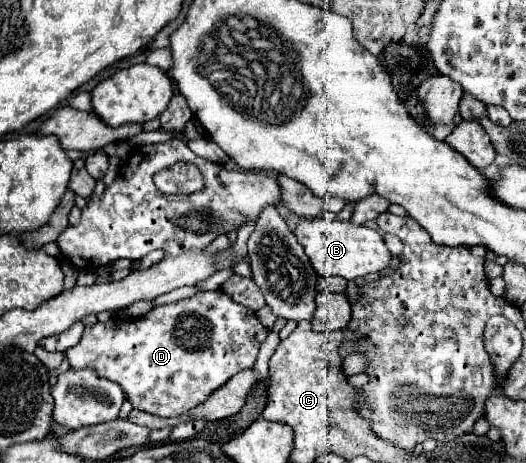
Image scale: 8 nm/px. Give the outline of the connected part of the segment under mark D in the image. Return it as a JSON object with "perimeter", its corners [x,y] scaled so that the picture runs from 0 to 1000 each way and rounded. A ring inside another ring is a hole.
{"perimeter":[[[409,626],[409,631],[382,631],[382,635],[375,635],[375,639],[363,639],[363,644],[329,652],[329,657],[302,661],[302,665],[279,674],[272,687],[211,687],[211,691],[200,695],[200,700],[184,695],[184,700],[177,700],[173,708],[165,708],[165,713],[158,717],[150,743],[139,747],[139,752],[131,752],[131,756],[124,760],[124,769],[127,769],[131,786],[135,786],[135,795],[143,795],[143,799],[150,799],[150,795],[173,795],[173,799],[181,799],[192,816],[203,816],[203,821],[211,821],[211,825],[222,825],[222,829],[234,838],[234,847],[241,851],[241,860],[253,868],[253,881],[264,881],[264,886],[283,890],[283,894],[295,894],[295,898],[337,898],[337,894],[344,894],[344,890],[363,886],[363,877],[382,873],[405,842],[413,842],[416,834],[424,834],[435,816],[443,816],[443,812],[454,808],[458,799],[481,795],[481,786],[485,786],[485,778],[489,778],[489,765],[492,765],[492,747],[500,743],[500,734],[508,730],[508,721],[511,721],[511,713],[492,695],[492,687],[485,683],[481,670],[473,670],[473,665],[451,657],[451,652],[439,652],[435,639],[428,639],[420,626]]]}

